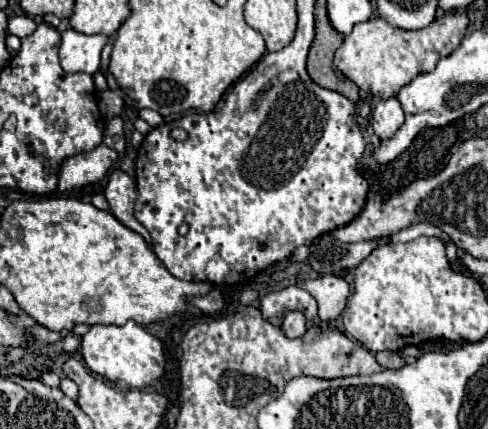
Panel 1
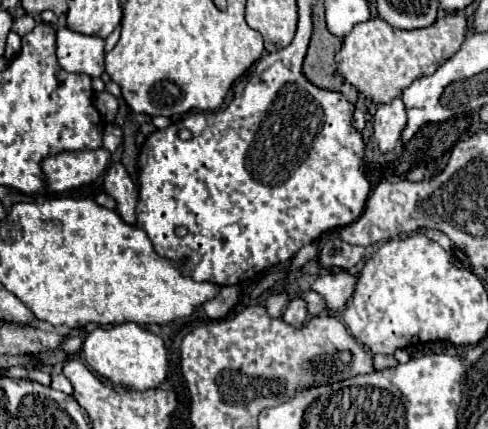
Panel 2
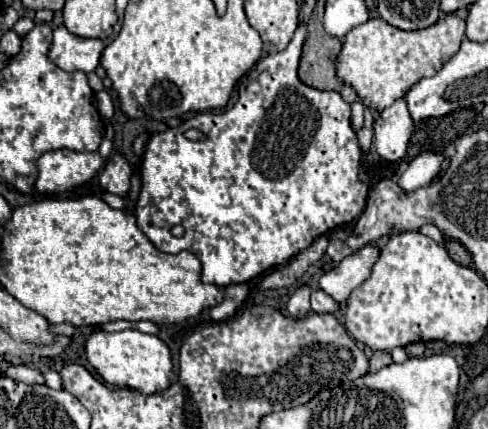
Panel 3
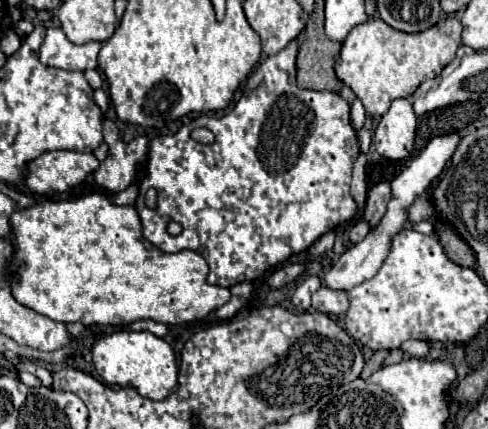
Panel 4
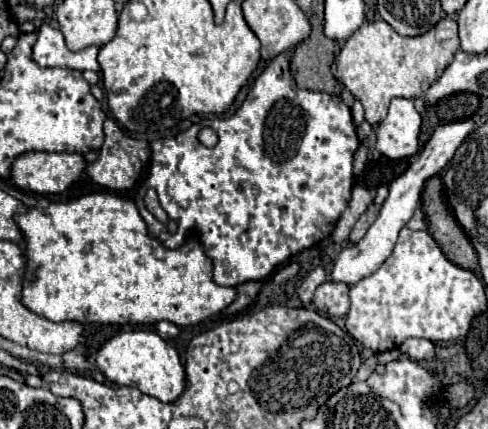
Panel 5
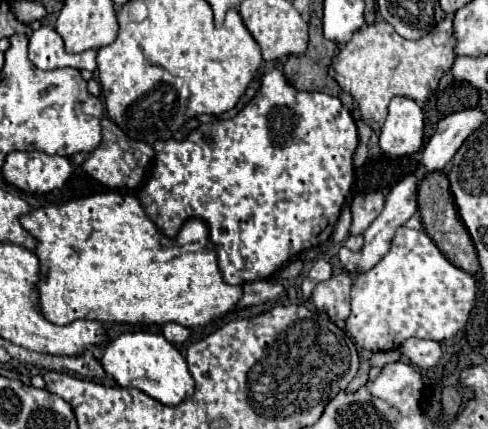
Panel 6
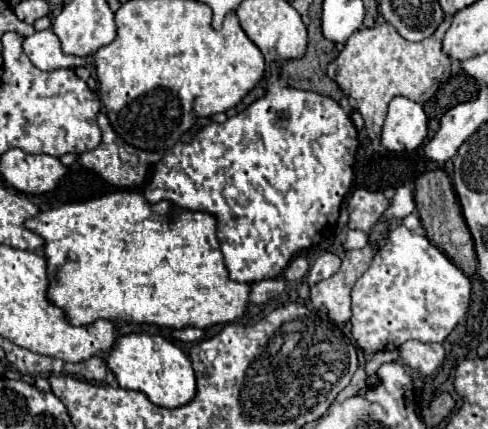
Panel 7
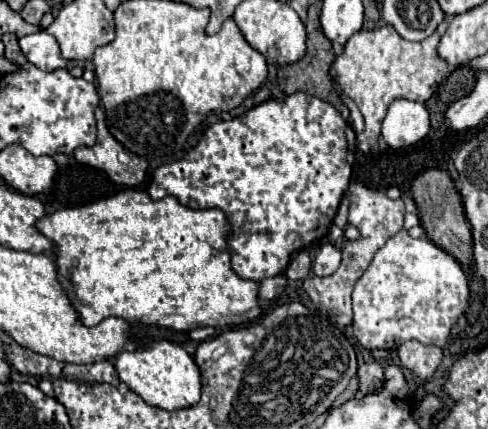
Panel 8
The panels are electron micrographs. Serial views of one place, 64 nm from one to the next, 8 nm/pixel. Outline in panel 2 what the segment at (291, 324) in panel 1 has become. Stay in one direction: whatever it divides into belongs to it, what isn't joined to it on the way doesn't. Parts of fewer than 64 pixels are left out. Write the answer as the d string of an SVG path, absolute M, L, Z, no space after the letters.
M292 300L290 306L286 308L282 320L286 324L292 324L294 328L302 328L306 320L306 302L304 300Z

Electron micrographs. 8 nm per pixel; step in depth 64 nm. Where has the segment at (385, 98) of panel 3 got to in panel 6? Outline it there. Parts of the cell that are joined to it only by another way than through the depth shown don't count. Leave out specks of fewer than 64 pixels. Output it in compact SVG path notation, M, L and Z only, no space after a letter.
M444 18L428 36L420 40L406 40L398 36L388 22L374 22L362 26L350 38L350 42L332 60L330 74L340 84L340 88L350 92L358 102L362 120L372 126L372 130L380 130L386 120L388 102L394 96L424 100L436 90L440 78L454 64L454 48L456 38L452 18Z

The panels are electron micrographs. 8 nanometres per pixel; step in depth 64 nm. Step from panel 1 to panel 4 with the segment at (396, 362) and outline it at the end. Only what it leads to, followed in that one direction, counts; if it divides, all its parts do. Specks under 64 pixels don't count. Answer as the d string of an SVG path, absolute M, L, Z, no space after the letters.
M376 350L376 352L372 354L372 358L366 362L366 366L364 366L360 378L368 378L370 374L374 374L374 372L384 364L384 360L388 358L388 354L390 354L388 350Z

